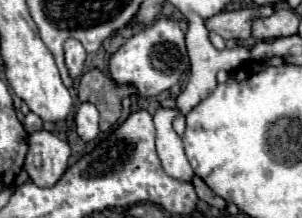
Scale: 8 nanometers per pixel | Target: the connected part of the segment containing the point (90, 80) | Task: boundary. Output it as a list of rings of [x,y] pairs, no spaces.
[[[90,69],[80,77],[78,97],[80,101],[94,103],[100,113],[100,131],[112,133],[120,125],[122,99],[136,97],[136,89],[112,81],[102,69]]]

